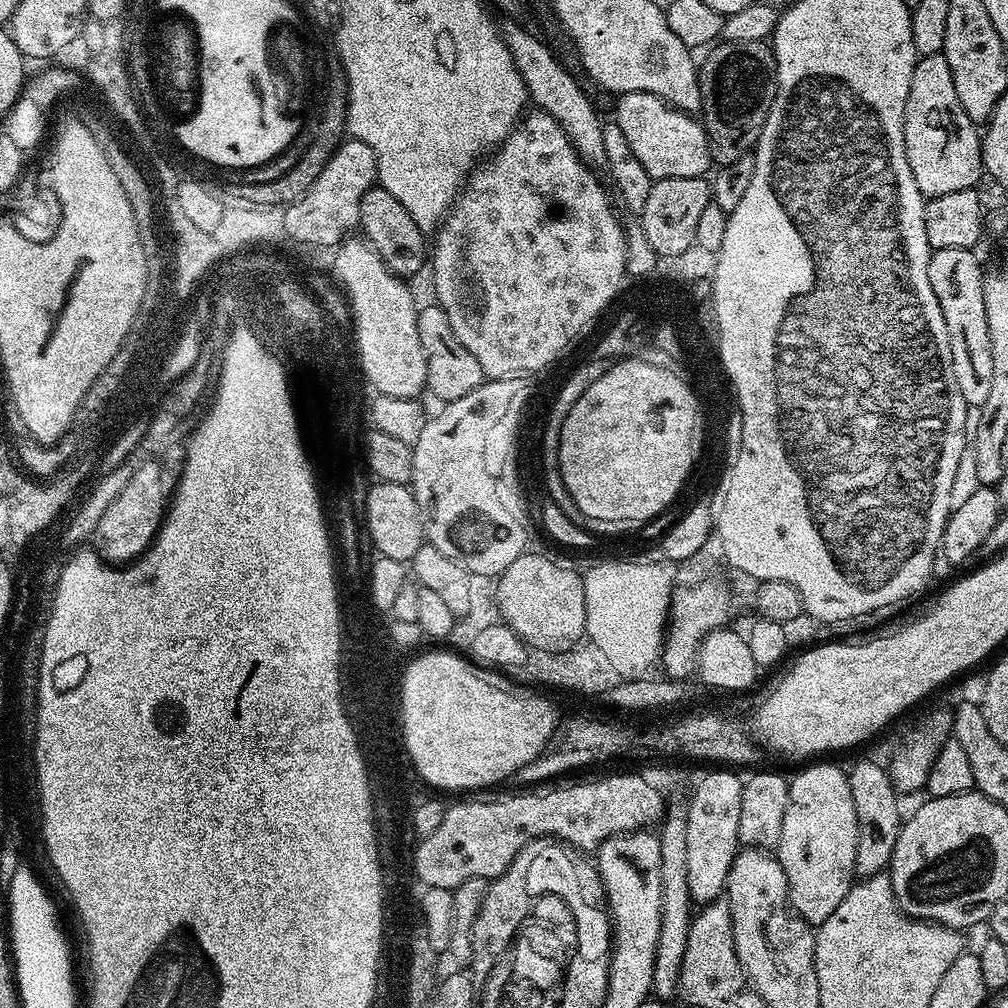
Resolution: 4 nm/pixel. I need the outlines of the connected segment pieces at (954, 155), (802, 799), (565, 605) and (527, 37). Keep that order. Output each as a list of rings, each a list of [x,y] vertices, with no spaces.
[[[942,54],[919,57],[914,66],[914,74],[910,78],[910,94],[906,98],[904,111],[904,145],[914,182],[925,198],[954,194],[954,190],[976,188],[980,176],[985,175],[984,159],[980,153],[981,133],[966,114],[966,110],[962,110],[962,102],[958,102],[958,94],[954,91],[954,78],[950,74],[950,62],[946,62]]]
[[[812,762],[809,768],[804,768],[796,777],[791,777],[788,785],[788,801],[786,802],[786,814],[782,818],[782,834],[778,845],[778,859],[782,870],[788,879],[788,903],[792,905],[793,912],[797,916],[808,923],[810,926],[818,926],[822,922],[826,922],[826,918],[830,918],[830,914],[834,914],[834,910],[838,910],[838,906],[842,902],[842,898],[846,898],[846,894],[851,890],[854,877],[856,876],[856,843],[858,842],[858,821],[854,814],[854,798],[850,794],[850,786],[848,785],[848,777],[845,769],[842,767],[835,768],[832,764],[816,764],[820,762]]]
[[[535,550],[522,553],[506,566],[496,582],[501,621],[511,626],[529,648],[547,652],[569,650],[583,624],[583,601],[577,584],[580,575],[577,569],[567,568],[548,556],[539,556]]]
[[[516,24],[510,25],[502,32],[502,39],[508,48],[508,53],[512,55],[514,66],[518,74],[522,74],[522,80],[528,87],[531,103],[539,111],[550,114],[560,123],[562,130],[566,130],[574,150],[584,159],[585,164],[603,165],[602,130],[604,124],[602,119],[600,120],[599,114],[596,113],[595,106],[588,101],[587,94],[580,89],[579,82],[564,69],[567,67],[561,63],[551,47],[539,35],[537,36],[532,32],[527,32],[524,28],[519,28]]]

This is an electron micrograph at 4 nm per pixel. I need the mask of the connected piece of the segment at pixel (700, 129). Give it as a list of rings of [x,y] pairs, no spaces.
[[[625,92],[617,100],[620,101],[616,104],[614,122],[618,130],[622,130],[630,150],[634,150],[634,155],[638,157],[638,162],[642,162],[646,174],[650,174],[653,180],[704,176],[707,168],[713,167],[714,161],[708,147],[708,134],[704,131],[704,125],[699,119],[693,118],[689,113],[679,112],[662,98],[649,92]]]

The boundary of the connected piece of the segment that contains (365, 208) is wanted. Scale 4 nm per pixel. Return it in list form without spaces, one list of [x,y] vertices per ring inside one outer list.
[[[374,186],[366,190],[360,199],[360,230],[363,230],[363,237],[369,245],[375,249],[383,264],[401,278],[408,278],[408,275],[416,273],[424,264],[428,254],[428,244],[425,233],[410,218],[410,213],[404,209],[402,202],[390,194],[390,190]]]

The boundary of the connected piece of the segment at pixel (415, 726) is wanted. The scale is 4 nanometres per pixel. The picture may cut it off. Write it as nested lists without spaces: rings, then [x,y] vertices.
[[[428,650],[428,661],[413,667],[410,679],[404,685],[404,709],[406,709],[406,734],[408,744],[412,744],[412,756],[416,759],[418,768],[416,776],[424,779],[426,783],[433,784],[436,788],[488,788],[499,780],[515,777],[515,774],[522,766],[526,766],[532,755],[536,752],[542,754],[552,740],[552,736],[558,731],[558,717],[556,708],[543,696],[543,691],[529,686],[523,682],[517,682],[509,678],[503,671],[489,670],[483,666],[477,666],[471,659],[463,660],[452,652],[438,652]]]

